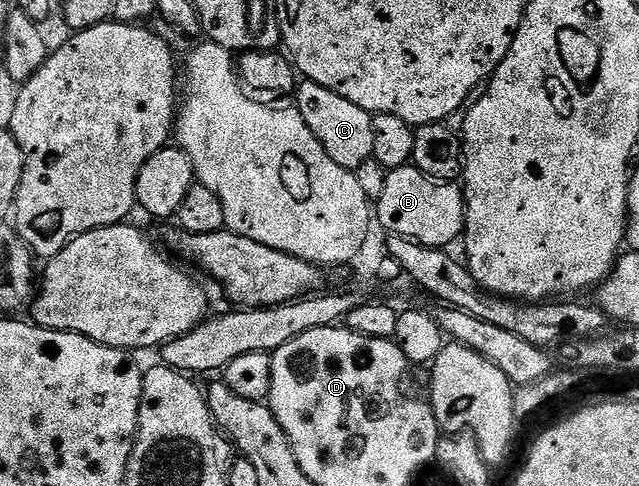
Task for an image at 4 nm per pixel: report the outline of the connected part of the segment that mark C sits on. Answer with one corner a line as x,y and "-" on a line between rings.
304,80
295,87
294,105
296,111
306,120
306,128
314,132
314,140
326,148
326,156
334,160
334,164
342,164
342,168
355,171
370,160
374,152
373,115
358,108
358,104
350,104
346,96
338,96
338,92
330,92
330,88
322,88
322,84

